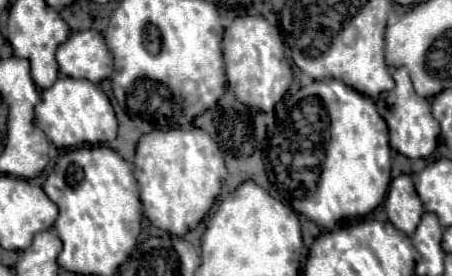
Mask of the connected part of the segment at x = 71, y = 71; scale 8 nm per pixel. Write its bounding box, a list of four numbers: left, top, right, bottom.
[57,31,113,83]

